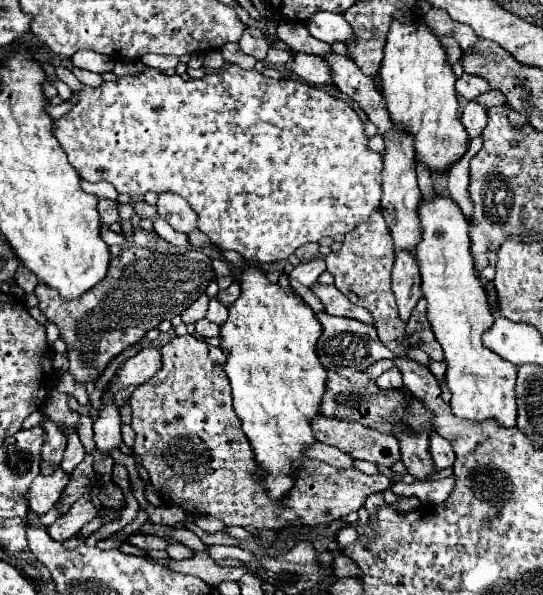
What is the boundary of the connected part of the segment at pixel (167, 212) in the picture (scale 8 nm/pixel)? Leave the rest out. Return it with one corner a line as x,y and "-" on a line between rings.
162,193
162,195
158,195
156,209
158,209
158,215
162,219
166,219
176,231
190,233
190,231
196,229
198,217
182,197
170,195
170,193

